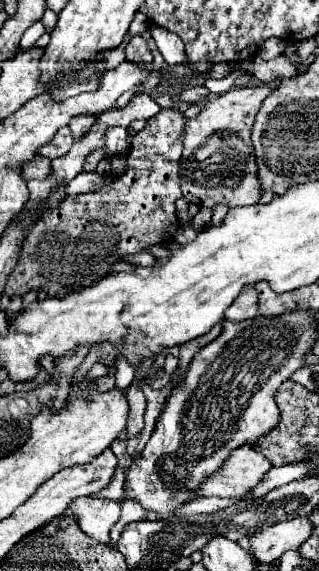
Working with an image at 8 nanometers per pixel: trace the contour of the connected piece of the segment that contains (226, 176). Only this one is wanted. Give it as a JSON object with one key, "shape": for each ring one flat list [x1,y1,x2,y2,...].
{"shape":[[256,85,230,89,218,97,212,95,202,103,200,113,194,119,188,119,182,135,184,149,180,157,180,187,188,203,196,203,198,207,214,207,218,203,238,207,256,205,260,201,262,191,250,129,262,99,266,99,270,91,268,85]]}

